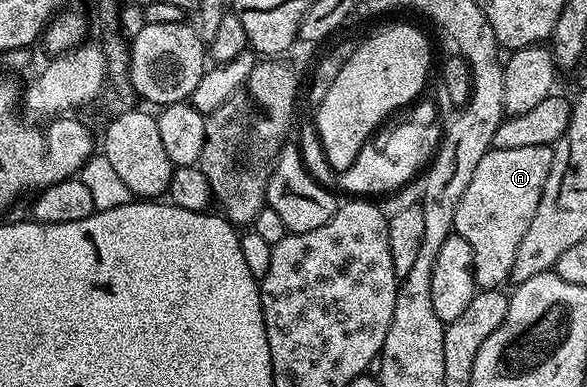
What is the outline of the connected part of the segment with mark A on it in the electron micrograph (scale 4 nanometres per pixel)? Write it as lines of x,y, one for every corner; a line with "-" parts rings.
552,145
539,147
511,147
510,149
490,149
483,159
479,159
479,167
475,167
475,175
471,175
471,183
467,183
467,191
463,191
463,199
459,199
459,207
455,207
454,234
467,243
471,243
473,256
473,278
477,281
478,290
499,289
509,281
511,263
515,261
515,250
523,240
523,234
535,219
535,207
539,207
539,199
543,195
543,187
547,183
547,175
551,171
553,158

